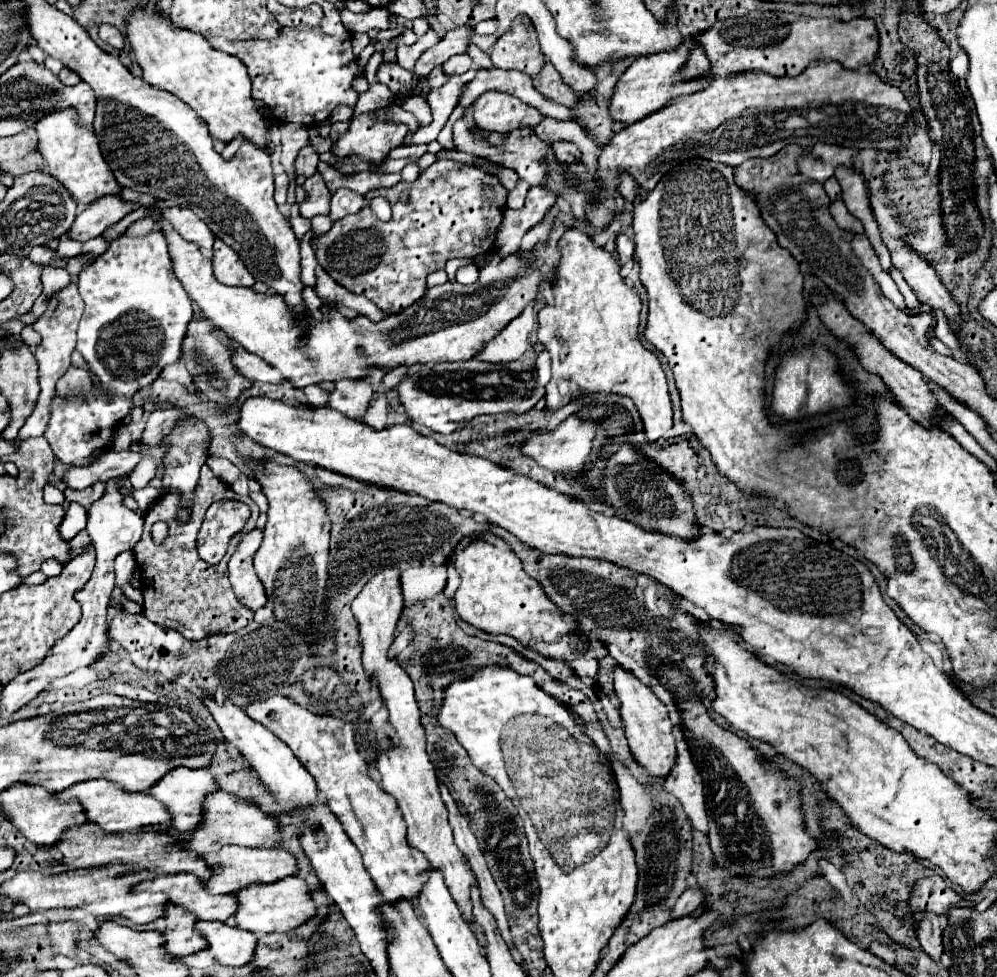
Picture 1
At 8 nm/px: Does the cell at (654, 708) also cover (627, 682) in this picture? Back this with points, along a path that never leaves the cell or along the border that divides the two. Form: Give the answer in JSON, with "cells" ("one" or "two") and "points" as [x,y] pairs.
{"cells":"one","points":[[640,711]]}

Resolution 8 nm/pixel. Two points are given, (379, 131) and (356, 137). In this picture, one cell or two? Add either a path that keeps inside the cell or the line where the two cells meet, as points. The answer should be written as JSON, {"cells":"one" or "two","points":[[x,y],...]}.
{"cells":"one","points":[[367,135]]}

